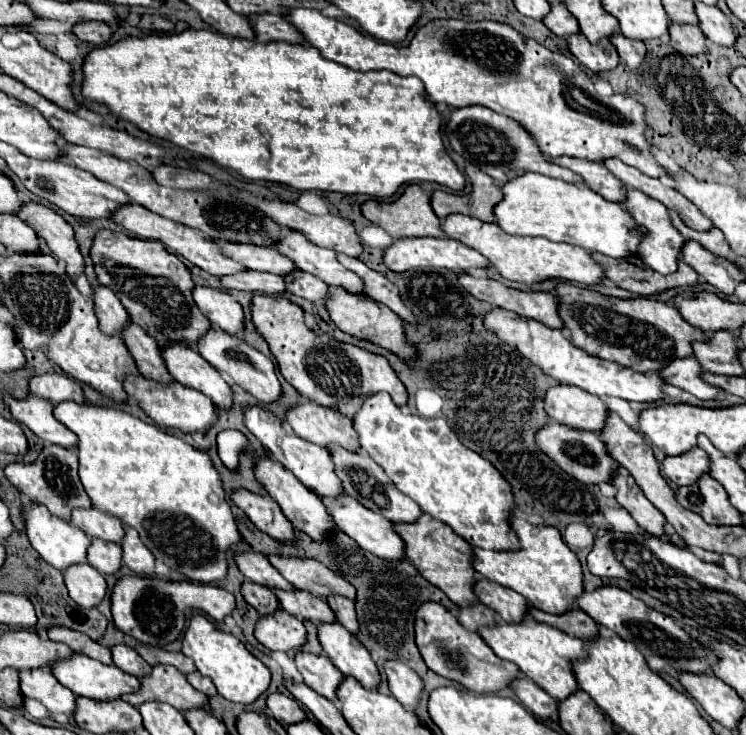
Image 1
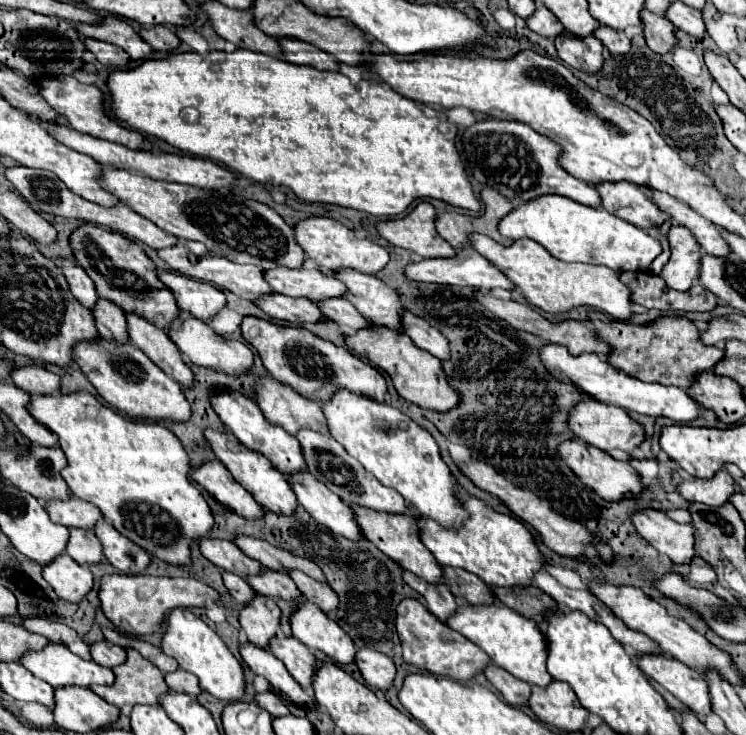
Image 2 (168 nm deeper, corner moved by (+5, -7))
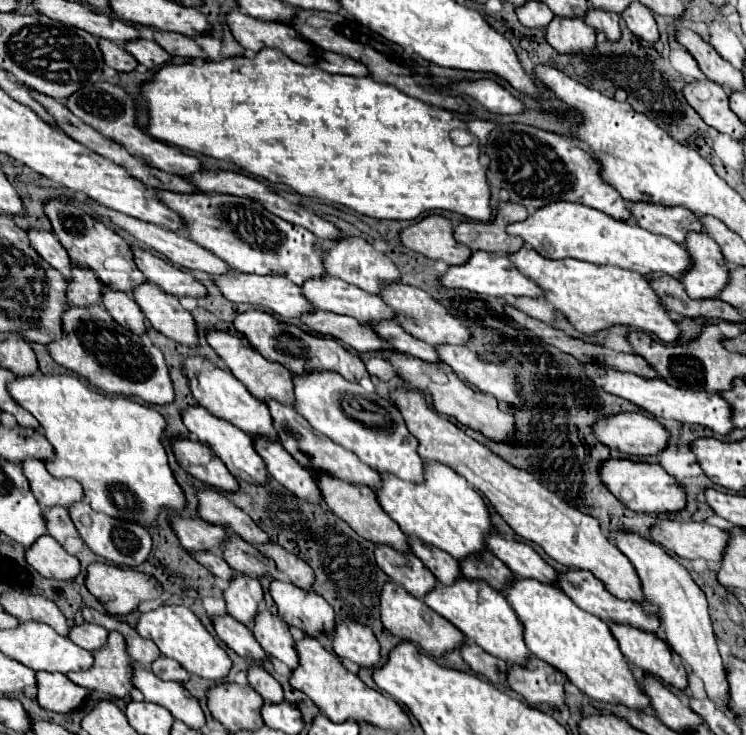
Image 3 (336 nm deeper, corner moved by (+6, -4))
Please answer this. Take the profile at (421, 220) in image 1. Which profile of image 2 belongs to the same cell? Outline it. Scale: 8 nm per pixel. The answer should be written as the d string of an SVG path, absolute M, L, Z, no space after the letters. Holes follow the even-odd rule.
M419 203L403 219L377 223L377 231L391 245L409 249L425 259L451 257L457 251L437 233L435 217L437 213L431 203Z

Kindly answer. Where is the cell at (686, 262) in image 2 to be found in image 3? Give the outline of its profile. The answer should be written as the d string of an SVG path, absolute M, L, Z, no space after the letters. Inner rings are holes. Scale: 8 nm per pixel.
M688 232L684 248L692 260L686 276L680 278L690 298L718 298L728 280L728 264L718 244L706 232Z

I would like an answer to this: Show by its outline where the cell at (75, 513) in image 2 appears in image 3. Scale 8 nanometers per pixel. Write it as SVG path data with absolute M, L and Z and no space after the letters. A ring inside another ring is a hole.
M28 458L26 462L22 462L22 470L38 504L42 504L44 510L50 510L54 506L70 508L72 504L84 500L84 490L76 480L54 478L40 460Z

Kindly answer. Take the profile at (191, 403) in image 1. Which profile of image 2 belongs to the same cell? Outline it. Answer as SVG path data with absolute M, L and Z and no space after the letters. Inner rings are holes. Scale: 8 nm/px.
M97 337L93 341L79 341L73 347L73 363L93 383L97 393L119 411L133 419L173 419L187 421L191 417L189 401L185 399L177 381L165 375L139 347L131 341L119 343L115 339Z

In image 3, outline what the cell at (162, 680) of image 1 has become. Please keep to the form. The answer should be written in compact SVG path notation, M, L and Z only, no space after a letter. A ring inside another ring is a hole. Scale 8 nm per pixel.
M110 632L106 648L94 652L94 668L88 672L70 672L66 676L84 688L104 692L114 698L128 696L134 690L134 668L124 636Z

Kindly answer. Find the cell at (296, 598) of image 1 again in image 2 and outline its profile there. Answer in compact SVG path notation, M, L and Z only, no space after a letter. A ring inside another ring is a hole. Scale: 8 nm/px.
M265 569L263 575L251 575L245 579L249 583L249 587L255 593L263 593L267 597L281 597L281 599L291 599L301 603L301 593L295 587L295 583L291 581L289 575L279 573L279 571L269 571Z

